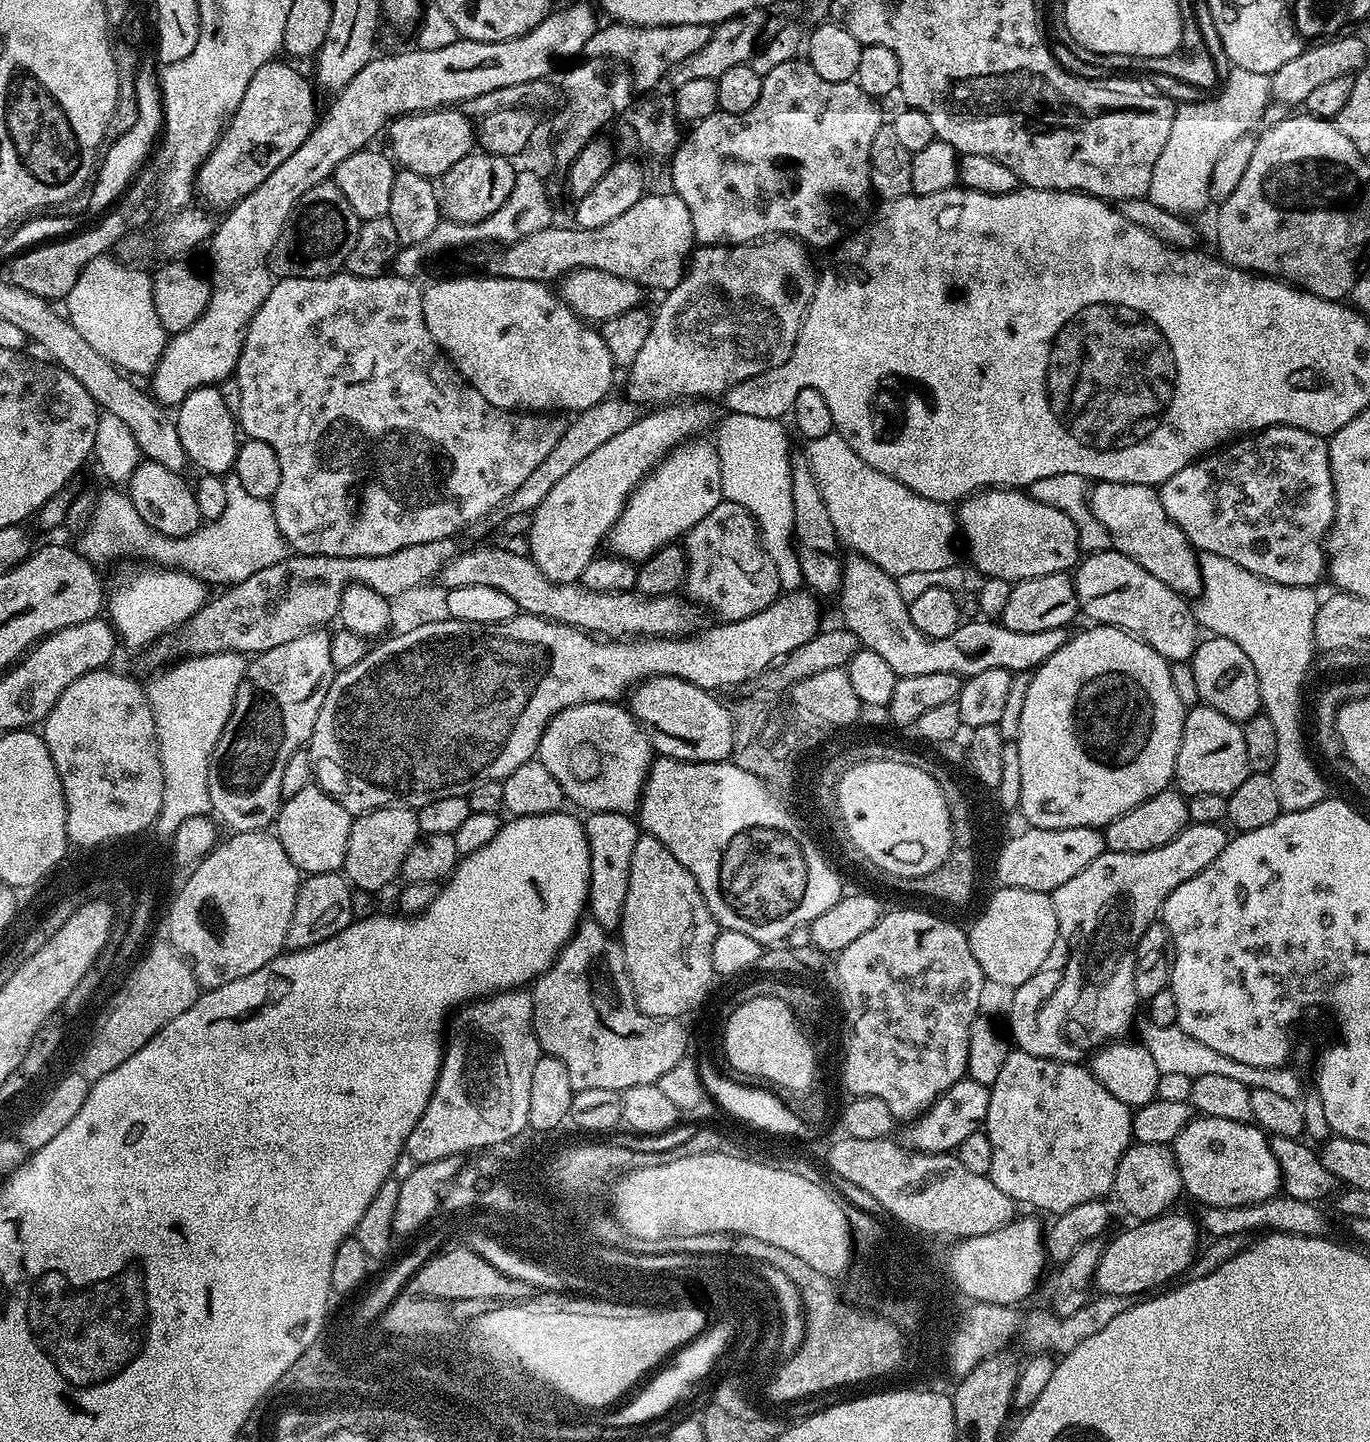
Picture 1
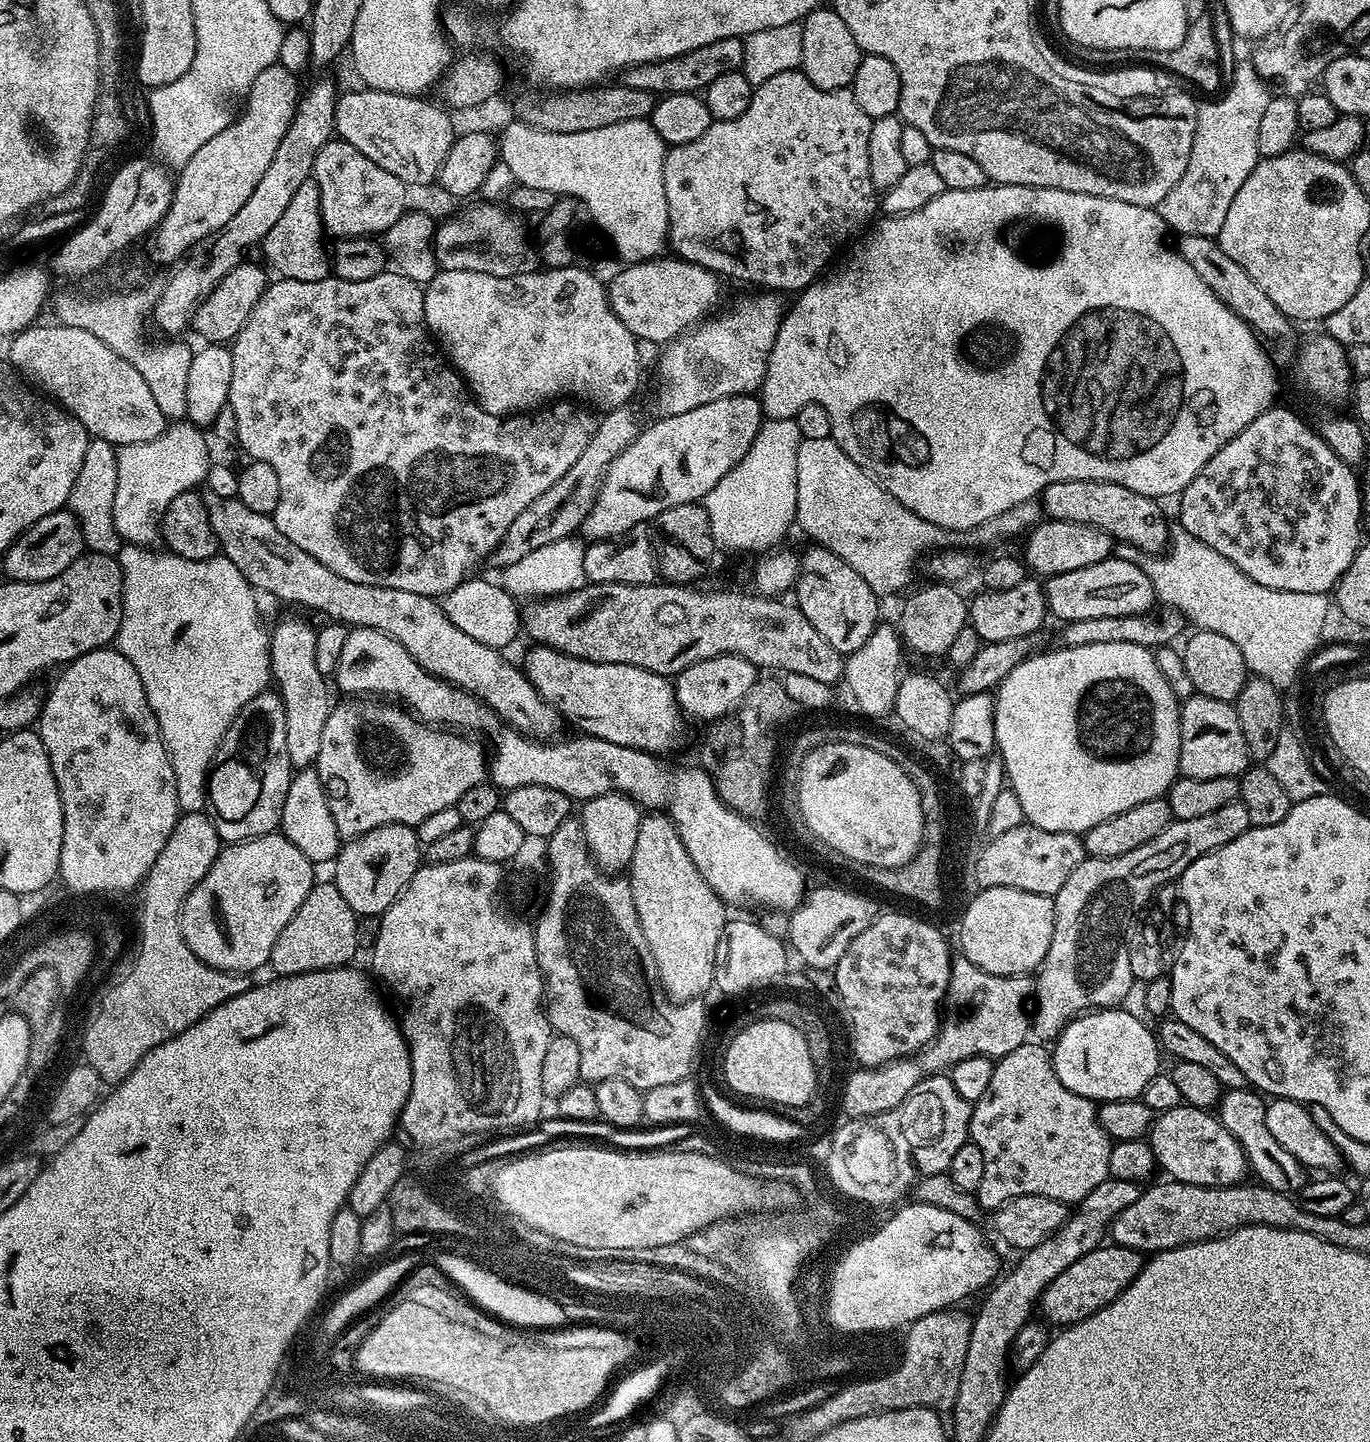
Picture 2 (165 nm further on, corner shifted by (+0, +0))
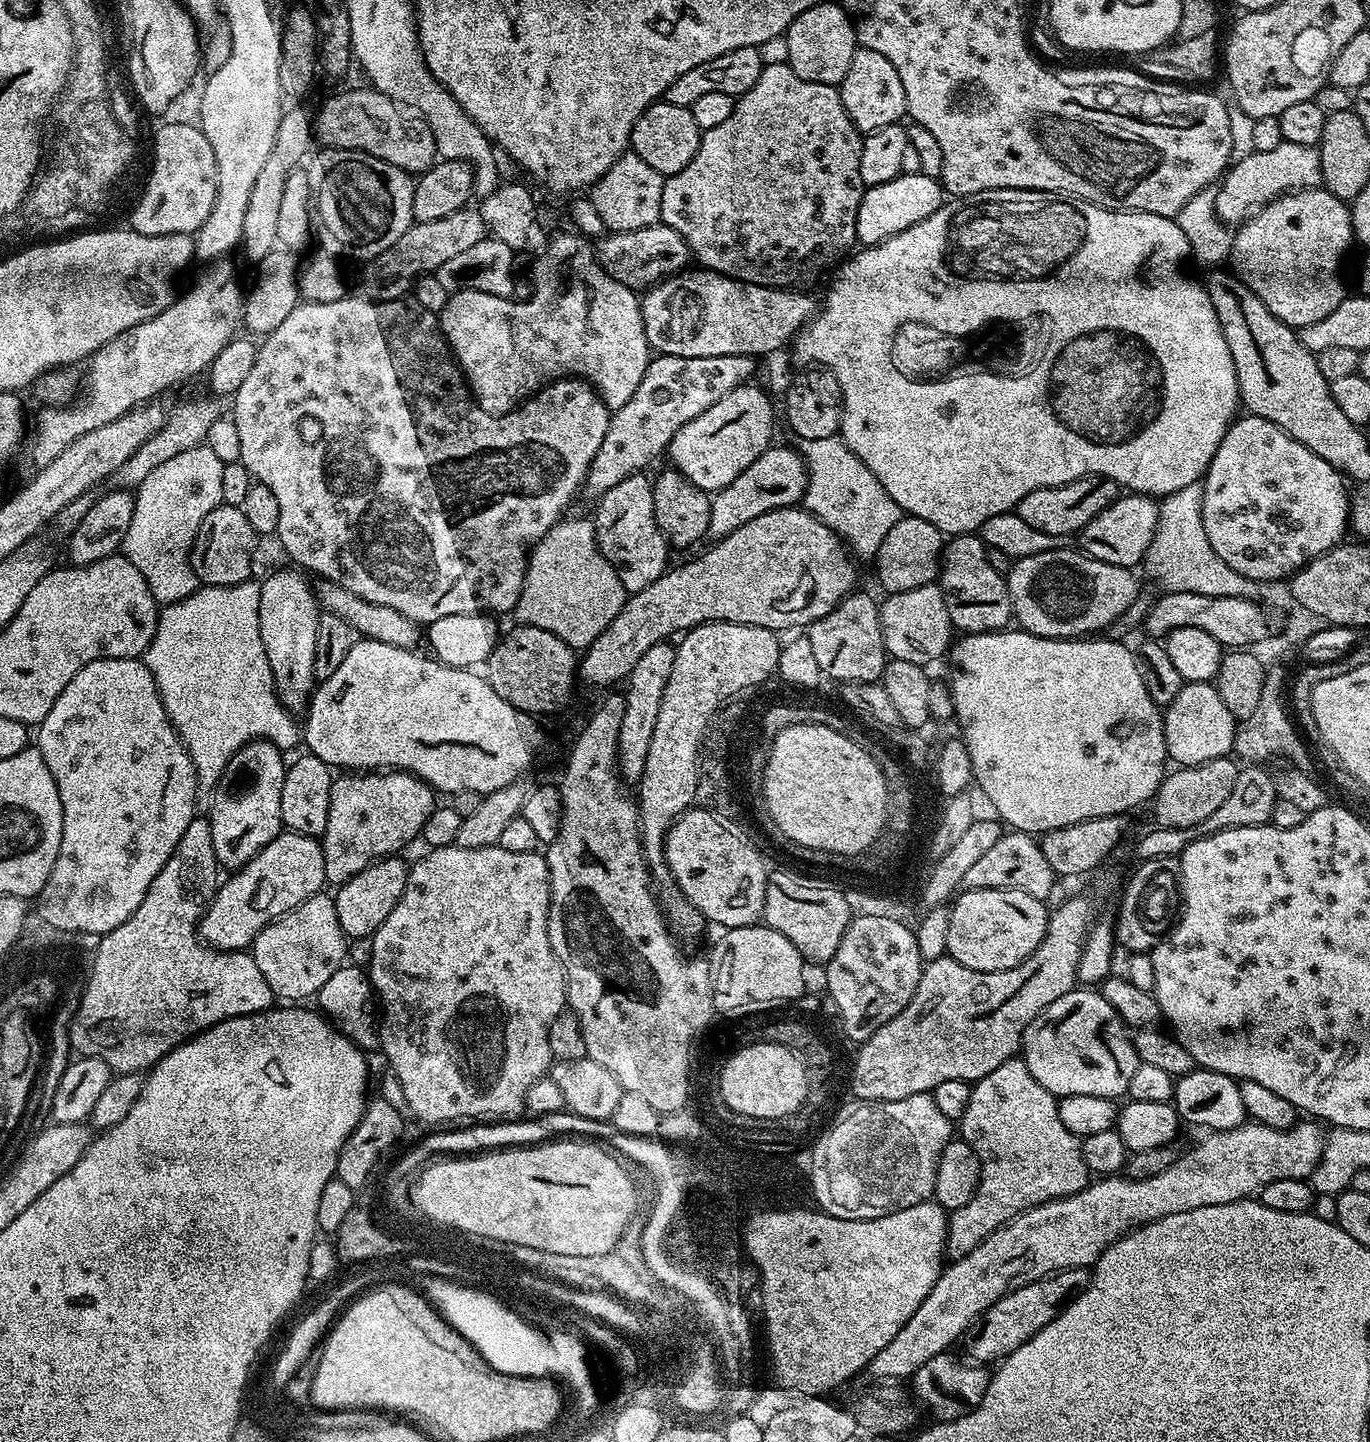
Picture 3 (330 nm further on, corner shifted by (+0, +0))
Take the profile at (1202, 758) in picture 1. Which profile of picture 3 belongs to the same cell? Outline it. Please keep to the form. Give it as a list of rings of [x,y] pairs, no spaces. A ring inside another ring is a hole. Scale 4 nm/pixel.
[[[1185,683],[1184,688],[1178,690],[1178,698],[1174,698],[1174,702],[1170,702],[1168,707],[1163,709],[1162,715],[1164,718],[1164,751],[1171,763],[1173,760],[1173,765],[1186,768],[1198,767],[1212,759],[1227,757],[1232,752],[1238,721],[1230,714],[1230,710],[1226,710],[1226,702],[1222,702],[1222,694],[1218,694],[1215,683]]]

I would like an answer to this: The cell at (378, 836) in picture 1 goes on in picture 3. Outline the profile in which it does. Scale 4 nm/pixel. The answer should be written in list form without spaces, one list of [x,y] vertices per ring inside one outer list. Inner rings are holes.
[[[399,855],[386,856],[335,889],[334,899],[338,910],[338,922],[345,936],[352,940],[371,938],[378,930],[378,926],[382,926],[382,922],[390,918],[390,910],[398,906],[402,894],[408,888],[410,868],[400,859]]]

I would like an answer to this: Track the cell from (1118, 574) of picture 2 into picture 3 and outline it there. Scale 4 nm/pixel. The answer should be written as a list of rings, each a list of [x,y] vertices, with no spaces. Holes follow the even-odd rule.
[[[1072,546],[1050,549],[1034,554],[1033,557],[1022,558],[1015,561],[1006,574],[1015,623],[1023,631],[1035,636],[1049,636],[1051,640],[1084,638],[1089,634],[1103,633],[1135,600],[1138,587],[1132,575],[1129,569],[1098,562]]]

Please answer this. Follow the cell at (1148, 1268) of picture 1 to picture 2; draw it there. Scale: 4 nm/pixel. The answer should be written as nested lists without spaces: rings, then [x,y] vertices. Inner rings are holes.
[[[1109,1243],[1107,1246],[1090,1250],[1090,1254],[1078,1258],[1074,1266],[1066,1266],[1066,1270],[1062,1270],[1062,1274],[1058,1274],[1058,1278],[1054,1278],[1050,1286],[1046,1286],[1040,1296],[1039,1315],[1044,1315],[1043,1319],[1049,1325],[1067,1326],[1082,1322],[1090,1318],[1090,1314],[1114,1302],[1114,1298],[1121,1296],[1130,1286],[1130,1282],[1134,1282],[1141,1267],[1141,1253],[1133,1248],[1121,1248],[1118,1244]]]

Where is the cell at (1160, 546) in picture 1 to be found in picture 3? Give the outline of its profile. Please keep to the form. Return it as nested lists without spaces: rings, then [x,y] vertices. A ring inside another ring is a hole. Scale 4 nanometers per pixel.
[[[1083,476],[1081,480],[1075,480],[1069,484],[1059,484],[1053,488],[1039,488],[1022,502],[1017,504],[1014,512],[1021,516],[1027,525],[1034,527],[1044,534],[1056,536],[1066,535],[1071,537],[1079,533],[1097,514],[1106,510],[1111,501],[1121,495],[1122,489],[1119,484],[1105,476]]]

